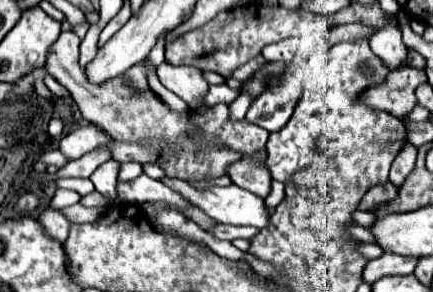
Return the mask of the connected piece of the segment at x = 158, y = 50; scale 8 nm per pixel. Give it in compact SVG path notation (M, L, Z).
M163 34L161 40L157 40L157 46L149 54L149 60L153 66L159 66L165 62L165 38L167 38L167 34Z

